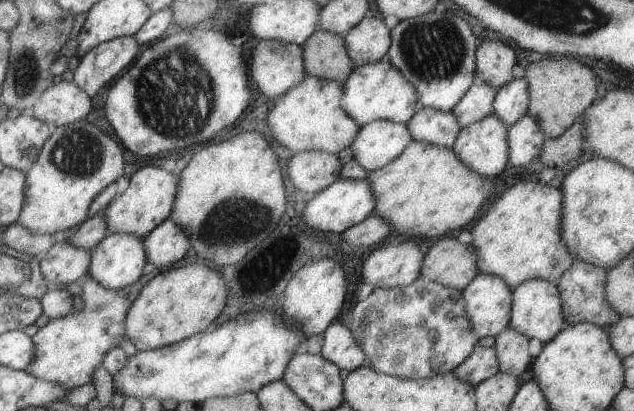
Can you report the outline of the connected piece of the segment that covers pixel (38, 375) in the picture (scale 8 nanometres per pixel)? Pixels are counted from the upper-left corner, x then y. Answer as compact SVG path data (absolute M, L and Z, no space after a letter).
M86 273L80 297L84 302L81 311L72 311L59 318L49 318L46 325L37 329L30 338L33 343L33 361L23 370L36 379L57 383L67 390L92 383L92 372L103 361L108 348L118 346L125 330L124 320L130 302L121 290L109 290L96 283Z

